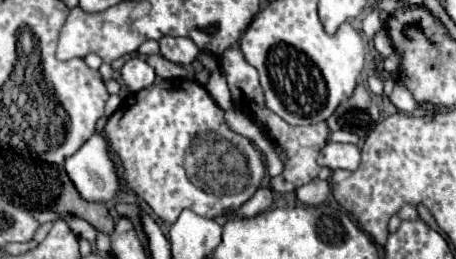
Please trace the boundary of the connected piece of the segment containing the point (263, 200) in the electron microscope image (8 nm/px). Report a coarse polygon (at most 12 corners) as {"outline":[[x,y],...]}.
{"outline":[[257,189],[231,215],[253,217],[271,205],[271,189]]}

